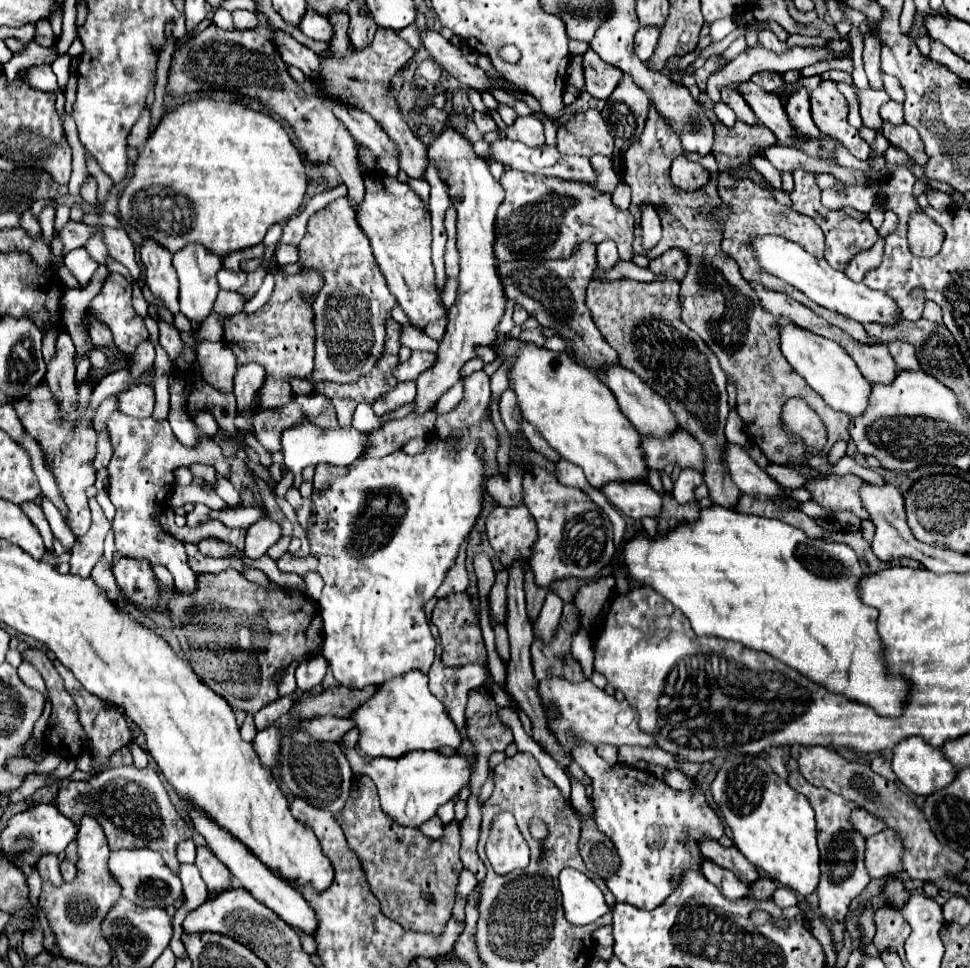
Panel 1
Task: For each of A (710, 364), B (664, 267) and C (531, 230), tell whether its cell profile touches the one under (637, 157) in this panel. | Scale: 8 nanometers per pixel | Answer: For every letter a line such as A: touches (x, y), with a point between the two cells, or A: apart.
A: touches (699, 335)
B: touches (682, 253)
C: touches (632, 246)

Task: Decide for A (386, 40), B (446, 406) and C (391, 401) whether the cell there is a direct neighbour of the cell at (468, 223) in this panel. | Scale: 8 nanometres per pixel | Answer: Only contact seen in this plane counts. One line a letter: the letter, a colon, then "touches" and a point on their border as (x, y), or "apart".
A: touches (426, 152)
B: touches (445, 391)
C: touches (416, 390)

